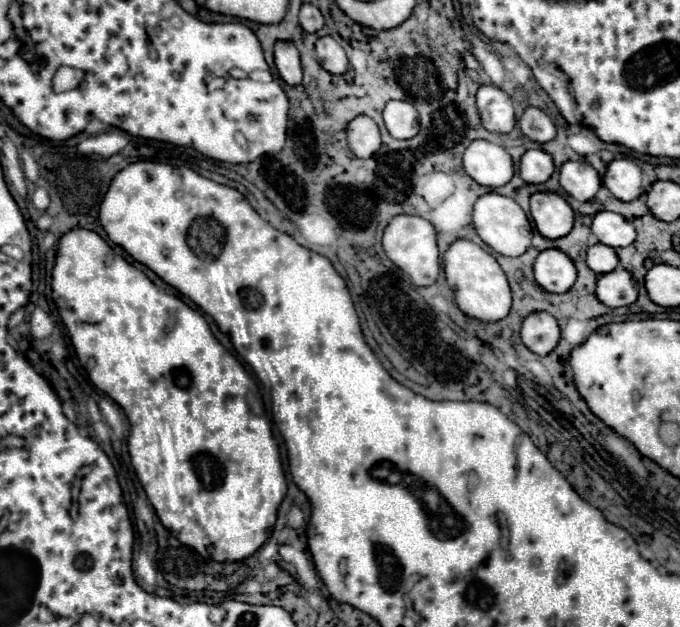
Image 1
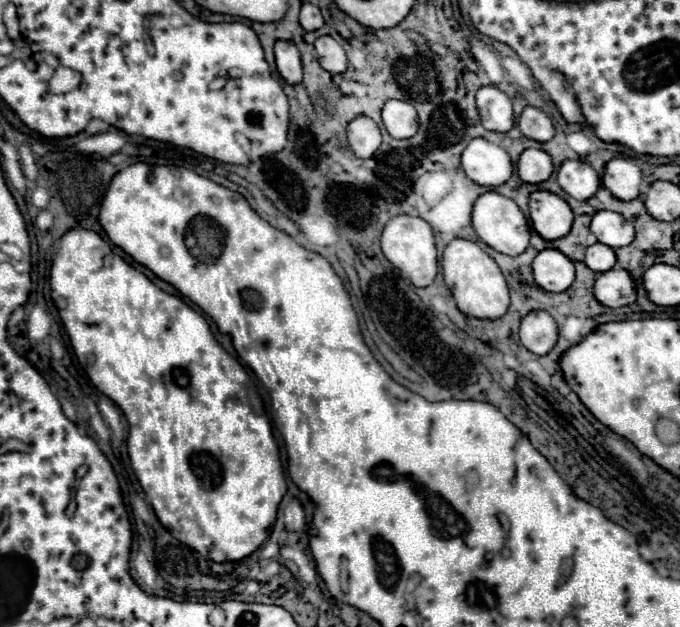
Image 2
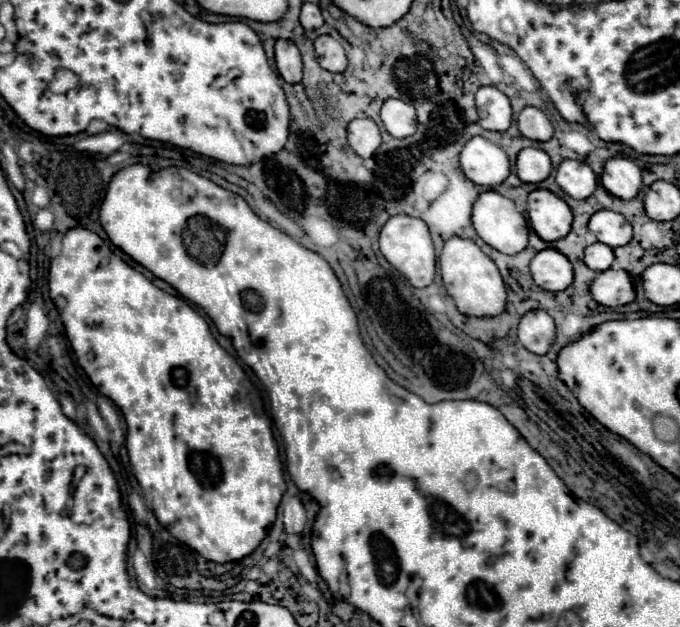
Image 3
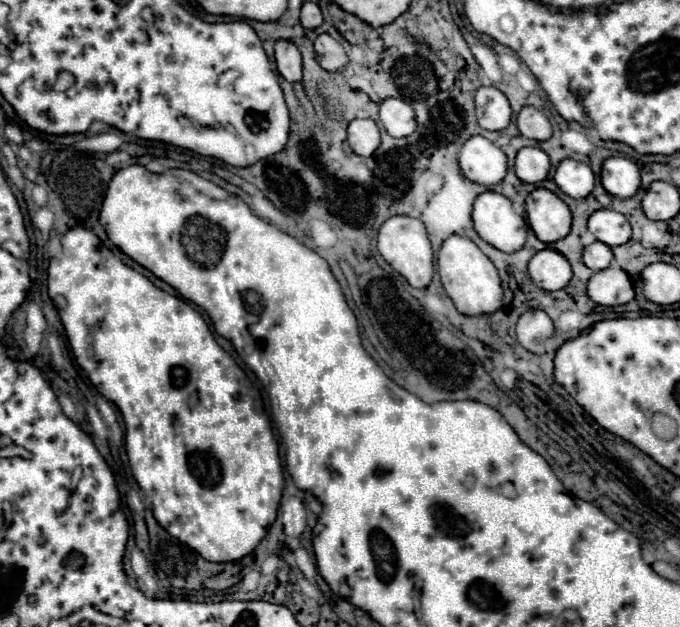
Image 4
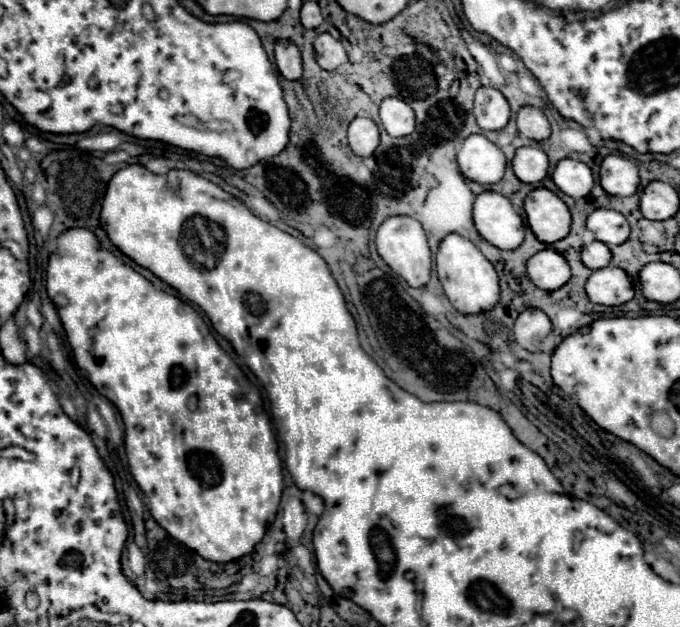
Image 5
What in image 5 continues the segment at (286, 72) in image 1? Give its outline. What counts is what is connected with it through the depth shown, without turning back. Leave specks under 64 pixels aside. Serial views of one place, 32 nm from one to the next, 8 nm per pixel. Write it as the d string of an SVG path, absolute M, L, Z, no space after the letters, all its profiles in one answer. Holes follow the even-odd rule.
M290 40L276 42L276 66L286 80L300 80L302 76L302 58L300 50Z

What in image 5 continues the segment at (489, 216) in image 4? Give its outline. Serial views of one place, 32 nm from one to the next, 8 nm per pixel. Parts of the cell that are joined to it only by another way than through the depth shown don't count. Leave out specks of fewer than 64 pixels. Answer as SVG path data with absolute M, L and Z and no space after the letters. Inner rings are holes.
M482 192L474 202L474 226L478 234L500 250L516 250L524 242L526 226L510 200L498 192Z

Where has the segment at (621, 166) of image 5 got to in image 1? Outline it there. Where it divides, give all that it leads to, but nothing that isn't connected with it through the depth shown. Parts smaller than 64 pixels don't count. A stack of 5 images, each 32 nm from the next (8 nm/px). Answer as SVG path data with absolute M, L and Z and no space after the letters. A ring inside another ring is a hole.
M618 158L608 164L604 186L624 202L632 202L642 194L642 170L636 162Z

